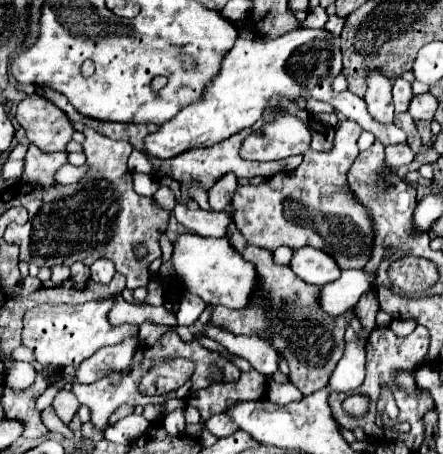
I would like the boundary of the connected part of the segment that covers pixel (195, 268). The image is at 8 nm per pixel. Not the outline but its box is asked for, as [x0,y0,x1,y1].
[172,234,258,308]

